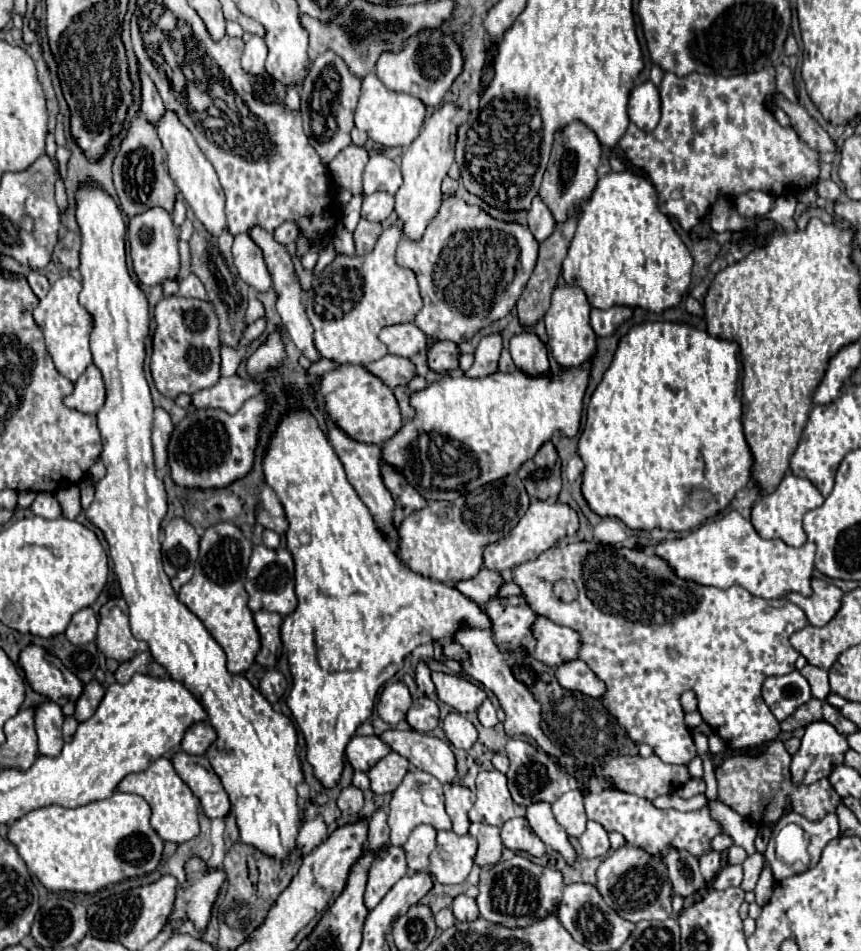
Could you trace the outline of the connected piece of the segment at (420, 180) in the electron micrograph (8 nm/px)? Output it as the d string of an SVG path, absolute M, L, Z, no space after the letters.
M445 102L433 110L433 114L425 120L421 134L413 140L413 144L403 154L403 184L395 194L395 212L399 220L403 220L403 232L411 240L419 240L431 218L437 214L441 206L441 182L449 172L449 166L455 160L455 142L457 142L457 124L453 116L457 106L453 102Z

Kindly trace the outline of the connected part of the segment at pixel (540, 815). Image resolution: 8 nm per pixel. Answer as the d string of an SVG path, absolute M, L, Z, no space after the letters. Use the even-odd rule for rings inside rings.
M533 802L533 804L525 806L525 818L527 818L531 830L545 844L549 844L553 850L557 850L569 864L573 864L577 860L577 854L567 840L567 832L553 818L549 802Z

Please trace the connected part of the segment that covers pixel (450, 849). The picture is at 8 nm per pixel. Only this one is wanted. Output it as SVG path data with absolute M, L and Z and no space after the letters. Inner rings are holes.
M437 832L437 848L429 856L429 874L439 884L463 882L473 866L477 842L469 834L457 836L455 832Z

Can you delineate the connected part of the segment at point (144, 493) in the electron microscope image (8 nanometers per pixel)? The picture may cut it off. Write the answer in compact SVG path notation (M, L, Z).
M101 186L77 192L77 224L83 242L79 266L83 290L79 302L93 316L91 354L107 388L107 400L97 412L103 442L101 460L107 472L95 482L95 500L85 510L85 516L103 532L109 544L113 570L129 606L131 632L149 644L155 662L165 666L169 676L181 682L209 714L217 740L207 750L207 760L229 794L241 842L287 864L303 824L297 804L297 786L303 782L301 762L295 752L297 730L287 716L273 710L245 676L231 674L225 668L223 648L201 620L177 600L163 572L159 530L167 514L167 498L153 466L151 426L155 408L143 374L145 338L149 332L147 298L129 276L125 264L127 226L115 200Z

